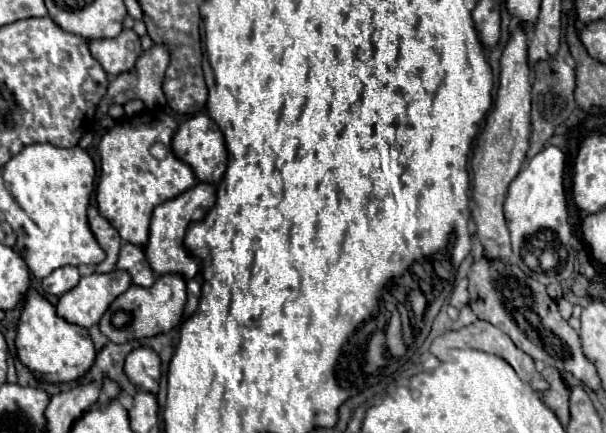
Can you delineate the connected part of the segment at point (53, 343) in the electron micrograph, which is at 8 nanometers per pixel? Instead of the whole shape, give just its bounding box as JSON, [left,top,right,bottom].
[16,288,96,382]

